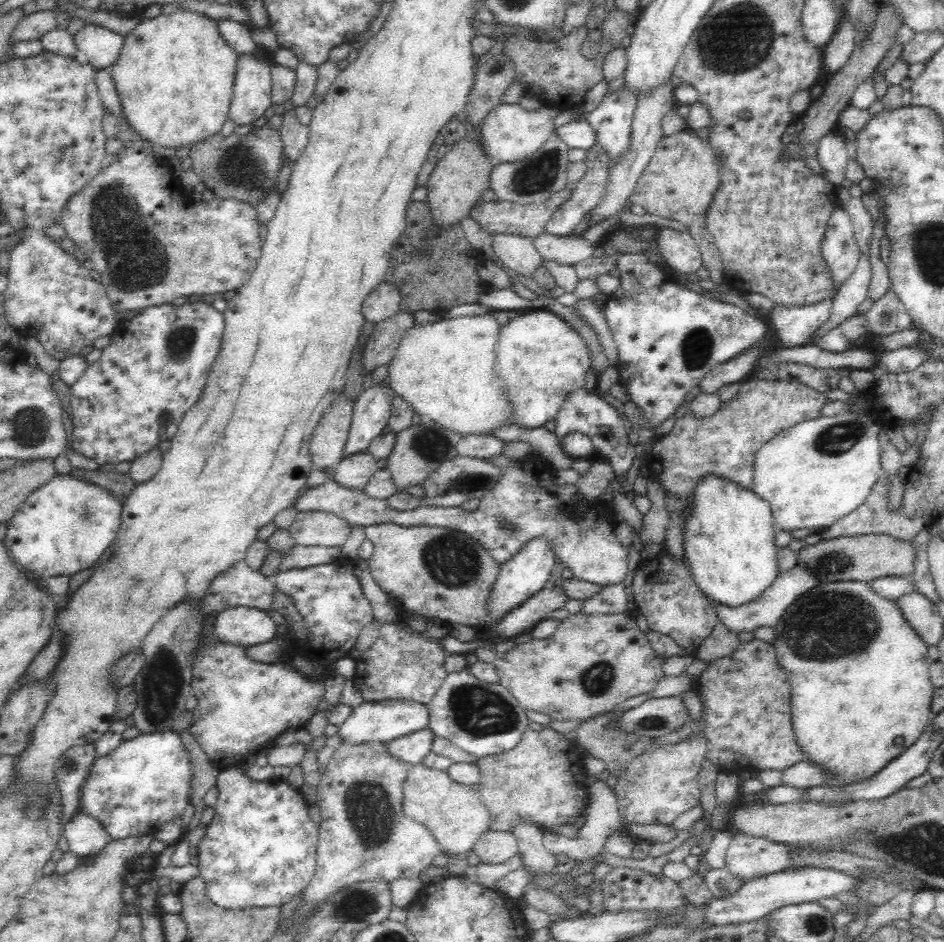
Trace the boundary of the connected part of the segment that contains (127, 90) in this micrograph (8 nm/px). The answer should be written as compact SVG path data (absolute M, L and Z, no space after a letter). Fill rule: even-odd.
M177 10L172 14L163 14L156 16L156 18L146 18L138 23L138 26L124 37L124 44L120 52L118 60L110 67L110 74L112 75L113 83L116 87L116 92L119 98L121 114L125 118L127 125L143 140L149 142L153 146L160 146L160 148L182 148L182 146L198 144L216 133L220 133L222 125L229 116L229 108L231 98L233 95L233 86L235 79L237 52L228 46L224 39L218 32L215 20L208 18L204 14L196 14L195 12Z

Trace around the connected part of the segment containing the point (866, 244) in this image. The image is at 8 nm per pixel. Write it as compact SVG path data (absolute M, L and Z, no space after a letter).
M842 184L838 186L838 199L842 209L851 217L854 239L860 250L860 255L869 259L873 240L874 220L861 204L861 198L852 198Z

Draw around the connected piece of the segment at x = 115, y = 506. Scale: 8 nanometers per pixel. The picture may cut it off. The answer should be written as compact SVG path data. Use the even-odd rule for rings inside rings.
M70 473L54 475L46 484L29 493L17 507L10 519L4 544L18 565L42 580L60 575L70 577L88 568L92 570L105 558L120 530L122 510L123 502L112 491Z

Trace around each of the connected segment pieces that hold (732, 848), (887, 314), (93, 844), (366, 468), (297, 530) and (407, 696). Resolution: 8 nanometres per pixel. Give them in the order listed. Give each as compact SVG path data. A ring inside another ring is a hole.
M738 833L735 834L728 846L728 850L725 854L725 866L728 868L728 871L738 875L738 877L748 881L752 880L758 876L764 876L765 874L770 874L779 870L784 869L793 869L794 867L802 866L793 866L791 860L787 858L787 850L792 847L787 844L782 844L781 842L772 842L770 839L764 837L755 837L749 834Z
M888 286L887 292L874 301L867 310L866 317L870 333L876 336L890 335L911 328L912 324L908 309L891 286Z
M80 812L64 824L63 836L68 842L69 851L78 857L98 854L111 840L98 820Z
M367 451L346 455L336 466L334 480L344 487L363 491L370 478L379 470L378 461Z
M297 511L289 533L298 546L342 546L351 524L336 514L320 511Z
M398 621L380 625L376 642L356 660L353 684L362 694L364 702L410 700L428 705L448 675L443 667L446 654L437 640L424 638L413 629L412 632L404 631L397 623Z

